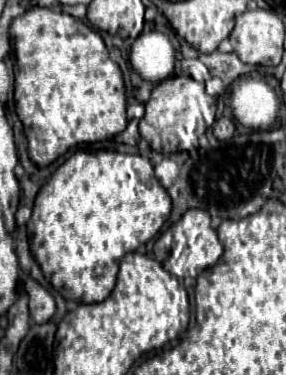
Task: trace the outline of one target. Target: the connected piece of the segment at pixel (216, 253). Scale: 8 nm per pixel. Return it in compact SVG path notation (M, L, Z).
M187 210L183 218L161 233L155 241L155 260L172 275L181 279L187 276L197 278L205 268L211 268L223 254L223 246L217 232L211 228L211 218L205 210Z

